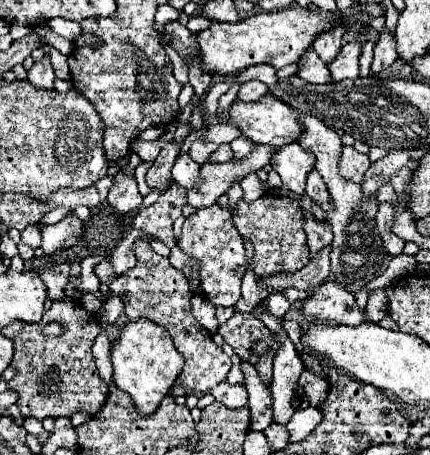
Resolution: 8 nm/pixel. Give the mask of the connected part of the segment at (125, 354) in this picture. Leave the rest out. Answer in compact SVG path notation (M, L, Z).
M149 319L131 321L121 329L121 333L123 335L111 349L113 381L119 389L131 395L135 409L141 411L141 415L153 415L163 397L171 393L171 387L183 371L183 359L167 331Z

